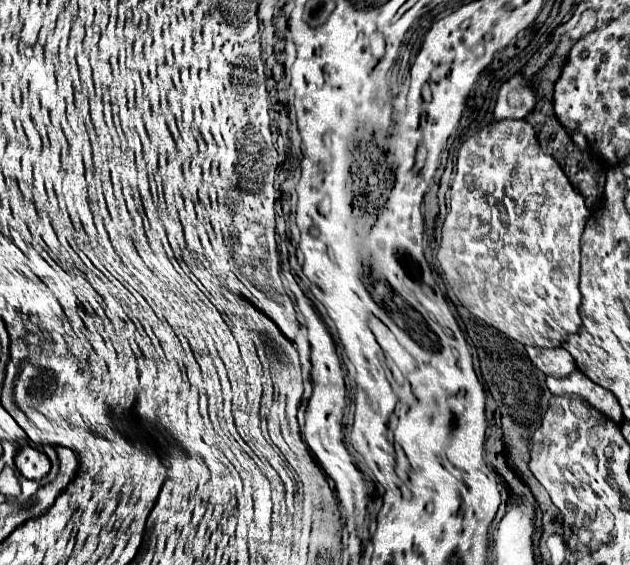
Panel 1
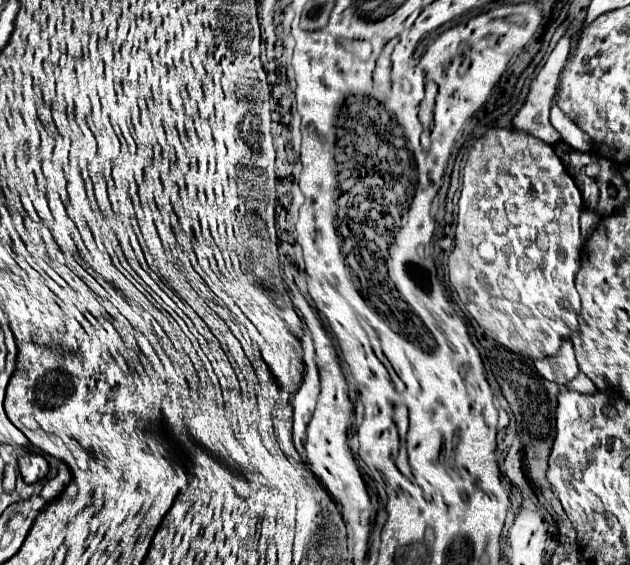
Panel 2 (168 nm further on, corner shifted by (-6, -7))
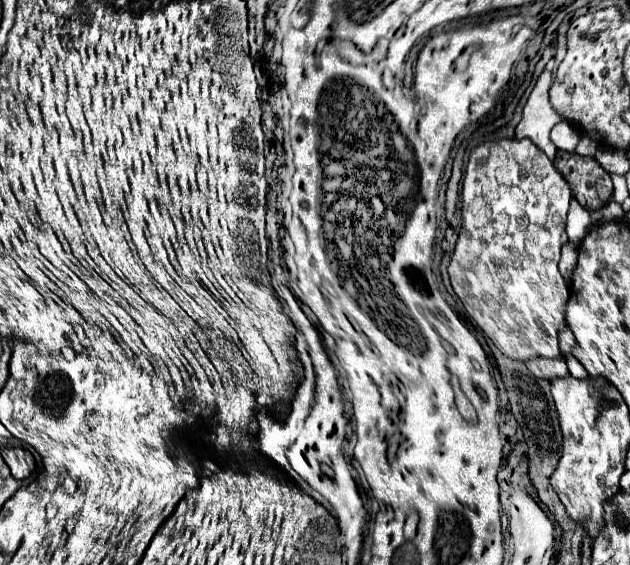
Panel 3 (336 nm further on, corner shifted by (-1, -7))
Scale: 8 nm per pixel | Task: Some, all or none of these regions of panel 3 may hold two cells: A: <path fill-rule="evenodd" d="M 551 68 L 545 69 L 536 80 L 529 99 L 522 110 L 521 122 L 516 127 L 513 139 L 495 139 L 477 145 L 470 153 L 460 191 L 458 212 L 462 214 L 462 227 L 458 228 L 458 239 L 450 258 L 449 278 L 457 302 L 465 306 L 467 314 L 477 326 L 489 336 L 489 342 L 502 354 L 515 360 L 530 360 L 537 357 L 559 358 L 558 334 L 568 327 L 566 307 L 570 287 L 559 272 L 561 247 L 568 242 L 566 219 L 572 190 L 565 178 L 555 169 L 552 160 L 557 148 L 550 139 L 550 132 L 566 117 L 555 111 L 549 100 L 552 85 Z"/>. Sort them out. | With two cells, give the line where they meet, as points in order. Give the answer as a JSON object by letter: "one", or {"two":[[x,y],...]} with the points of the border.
{"A":{"two":[[515,138],[529,139],[551,160]]}}

